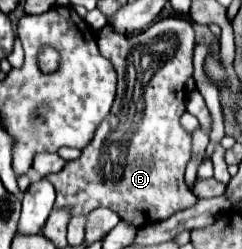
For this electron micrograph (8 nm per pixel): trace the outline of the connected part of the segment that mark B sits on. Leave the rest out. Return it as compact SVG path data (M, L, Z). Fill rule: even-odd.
M169 17L169 19L157 21L147 31L129 35L129 37L117 35L109 25L105 25L101 31L97 31L97 45L101 55L113 63L119 79L113 111L101 123L101 129L95 131L93 141L81 151L81 157L65 163L65 167L59 173L47 175L45 179L49 179L49 183L53 183L57 191L55 209L67 209L71 217L77 217L77 215L87 215L97 207L109 207L121 217L123 223L139 229L147 223L169 219L177 211L189 209L197 203L197 197L185 185L185 167L193 157L191 133L185 131L179 123L181 115L185 113L185 81L193 75L195 33L189 21ZM121 111L125 113L129 111L127 119L123 119L123 123L129 123L129 127L121 129L121 131L129 131L129 135L125 135L127 139L123 139L121 133L113 133L113 129L117 127L117 115Z

